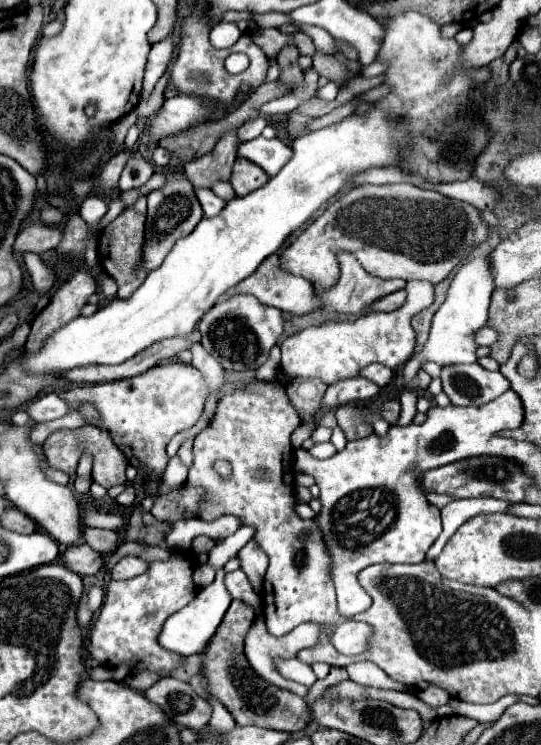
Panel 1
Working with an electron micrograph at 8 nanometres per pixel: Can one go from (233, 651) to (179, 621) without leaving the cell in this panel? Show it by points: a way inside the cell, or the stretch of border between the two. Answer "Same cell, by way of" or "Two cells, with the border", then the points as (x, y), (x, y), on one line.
Two cells, with the border (201, 653), (206, 649), (208, 642), (216, 633), (220, 622), (224, 619), (224, 614), (226, 614), (234, 599)

